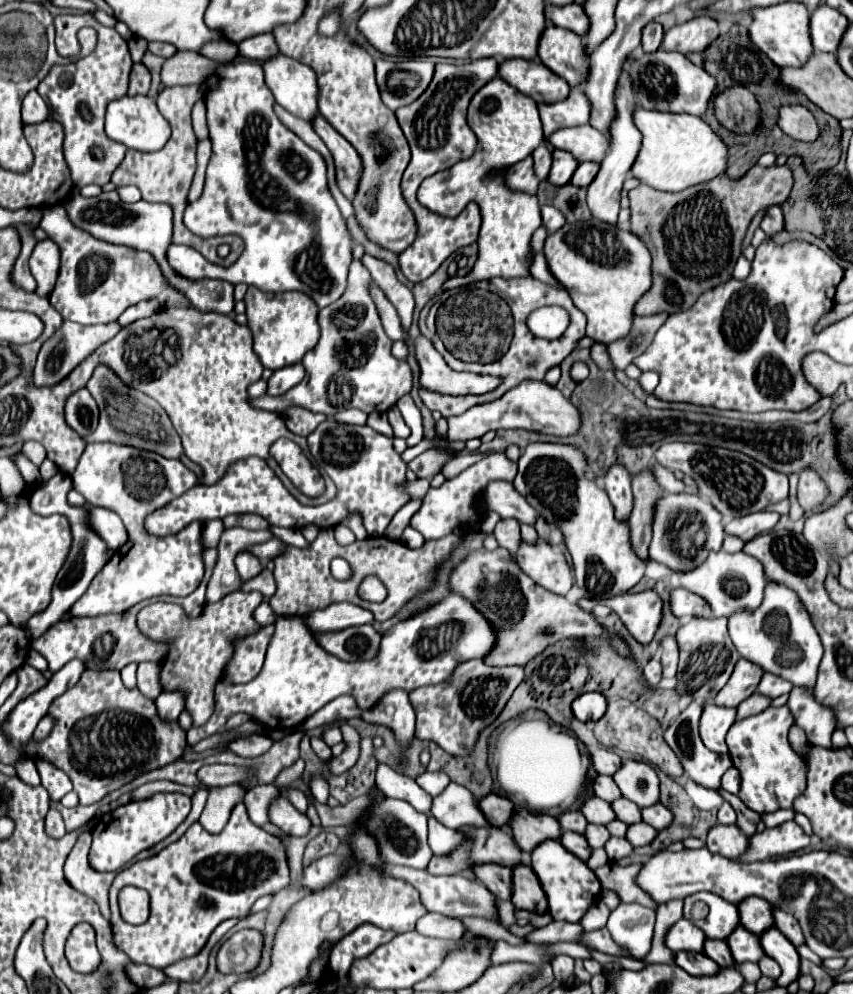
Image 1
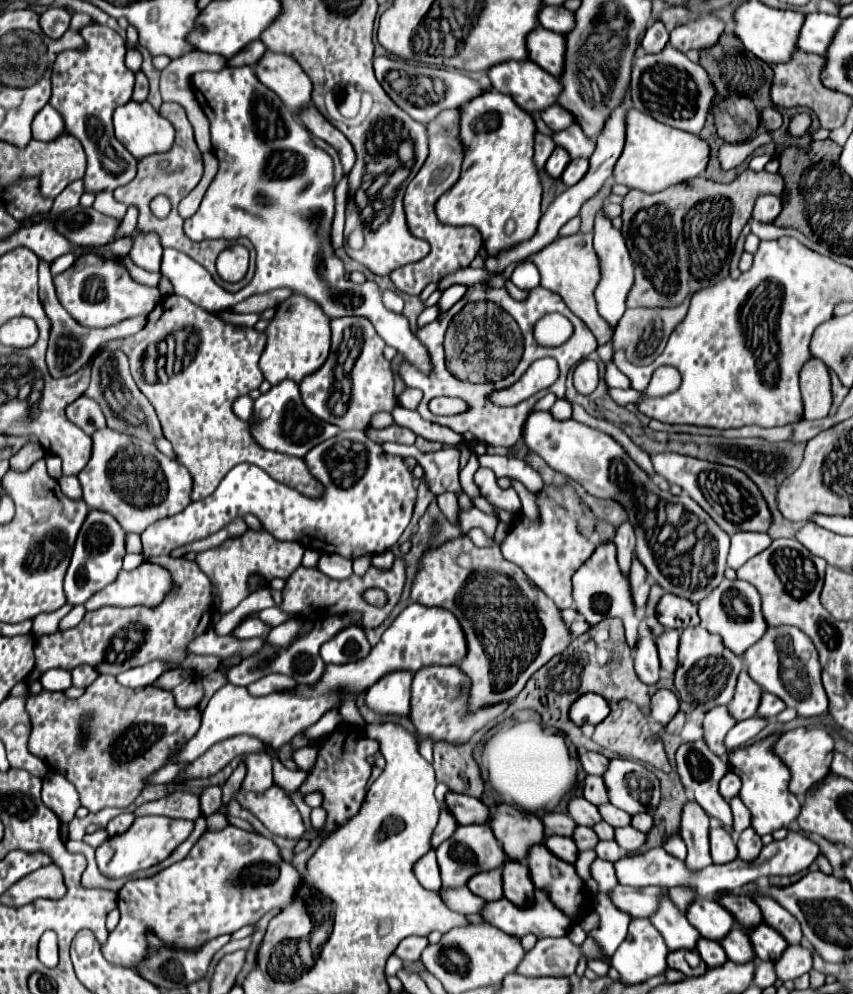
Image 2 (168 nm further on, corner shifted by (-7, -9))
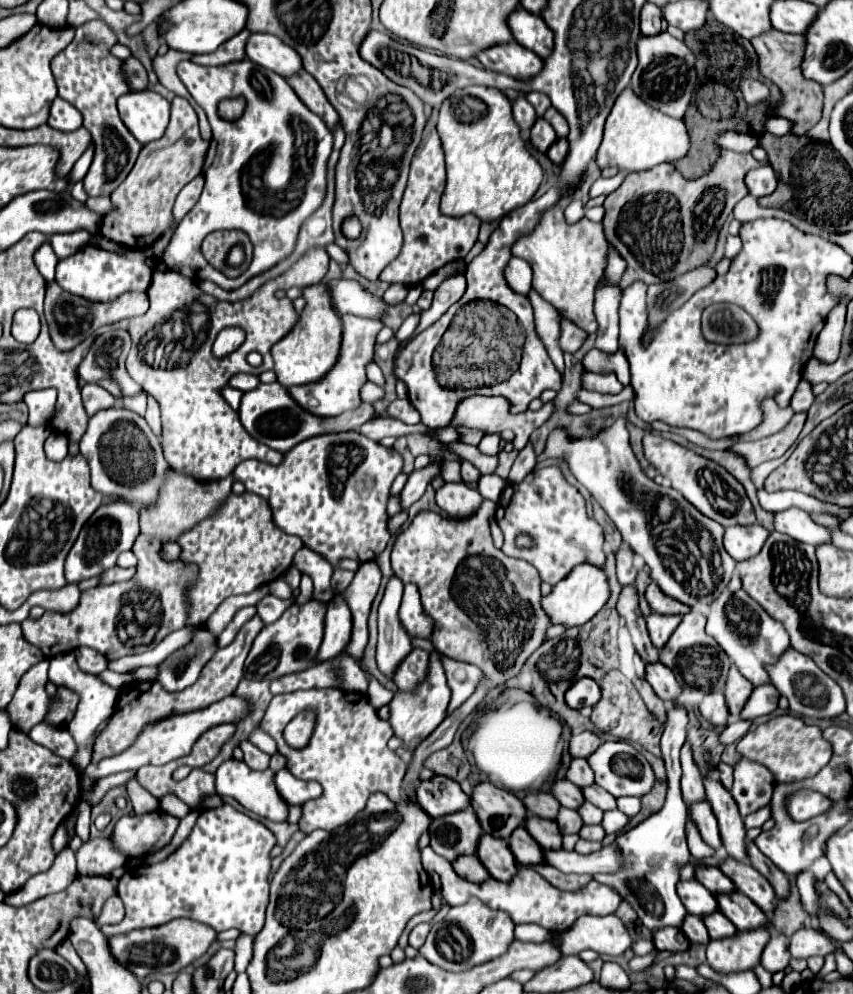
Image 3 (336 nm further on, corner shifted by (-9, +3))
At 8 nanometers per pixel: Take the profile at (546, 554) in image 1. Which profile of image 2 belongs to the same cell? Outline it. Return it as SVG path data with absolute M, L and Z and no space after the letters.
M538 499L538 505L540 505L540 521L532 523L526 517L522 517L516 525L512 525L510 535L506 537L506 543L502 545L502 555L510 559L512 563L516 563L528 575L528 579L536 583L560 609L568 609L574 603L572 601L572 575L592 555L596 543L584 539L576 529L576 521L572 521L566 515L566 511L560 505L556 505L552 499Z

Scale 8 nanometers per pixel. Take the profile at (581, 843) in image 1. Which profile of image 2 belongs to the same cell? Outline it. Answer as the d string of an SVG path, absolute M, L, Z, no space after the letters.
M550 835L546 837L546 843L544 843L556 857L564 859L566 863L576 863L578 859L578 847L574 843L572 837L558 837L558 835Z

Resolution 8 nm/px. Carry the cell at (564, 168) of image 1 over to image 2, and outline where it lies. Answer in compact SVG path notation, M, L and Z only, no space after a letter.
M556 147L556 149L554 149L554 155L550 155L550 159L548 159L546 173L548 173L550 177L554 177L554 179L560 179L562 173L564 173L564 169L568 167L568 163L570 163L568 151L562 149L562 147Z

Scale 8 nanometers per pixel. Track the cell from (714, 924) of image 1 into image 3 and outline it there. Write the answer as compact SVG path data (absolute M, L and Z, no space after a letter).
M696 879L680 881L676 885L676 893L678 893L680 901L684 903L686 911L696 917L704 917L704 915L710 915L712 911L718 911L714 895L706 887L700 887L700 883L696 883Z

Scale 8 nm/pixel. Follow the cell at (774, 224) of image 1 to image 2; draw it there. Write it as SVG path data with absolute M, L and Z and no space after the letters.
M762 195L756 199L752 219L760 221L760 223L774 223L774 219L780 215L780 211L782 211L782 201L778 197Z

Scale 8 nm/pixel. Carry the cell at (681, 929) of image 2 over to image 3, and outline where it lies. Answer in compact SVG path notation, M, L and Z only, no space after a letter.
M672 707L668 711L668 721L666 729L662 735L662 759L666 765L666 777L668 777L668 793L666 801L660 811L652 813L646 817L642 823L636 827L622 831L614 847L622 855L620 869L616 873L606 873L606 875L596 875L594 879L606 887L612 887L618 891L622 901L630 903L630 907L636 911L638 919L648 927L680 927L680 919L684 919L686 911L684 905L680 903L680 897L676 895L676 883L680 881L680 869L690 861L690 851L686 845L686 821L688 821L688 809L682 799L680 791L680 777L682 777L682 767L680 767L680 749L686 741L686 731L688 731L688 717L684 707Z

